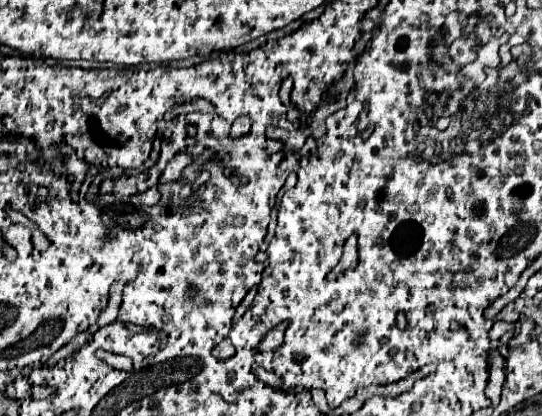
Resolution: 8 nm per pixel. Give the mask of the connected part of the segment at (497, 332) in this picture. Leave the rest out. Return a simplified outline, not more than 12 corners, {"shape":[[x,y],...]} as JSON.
{"shape":[[496,321],[489,331],[489,338],[497,340],[515,323]]}

